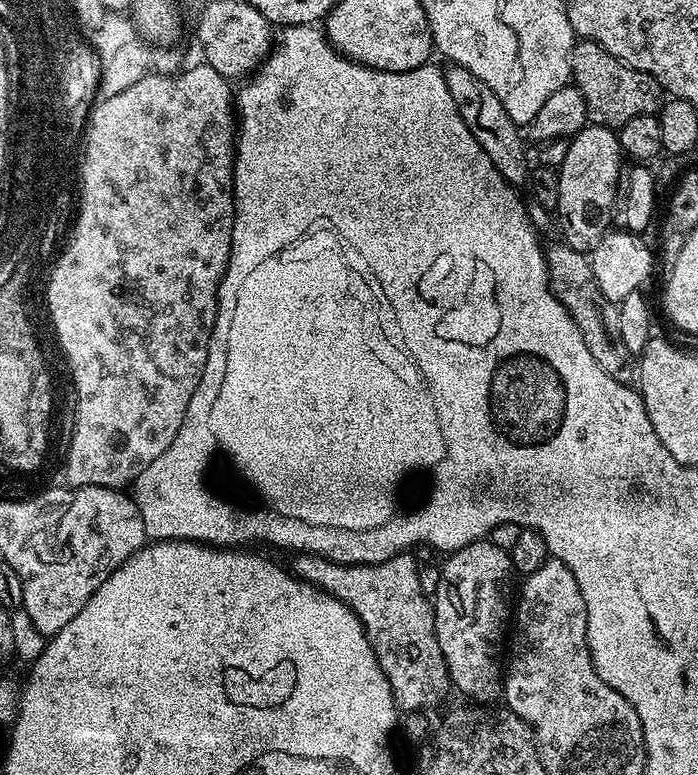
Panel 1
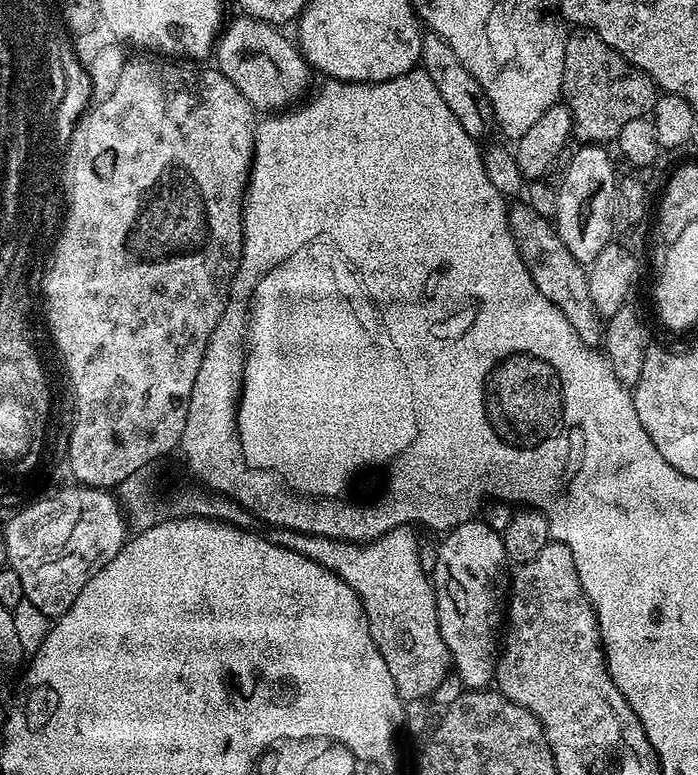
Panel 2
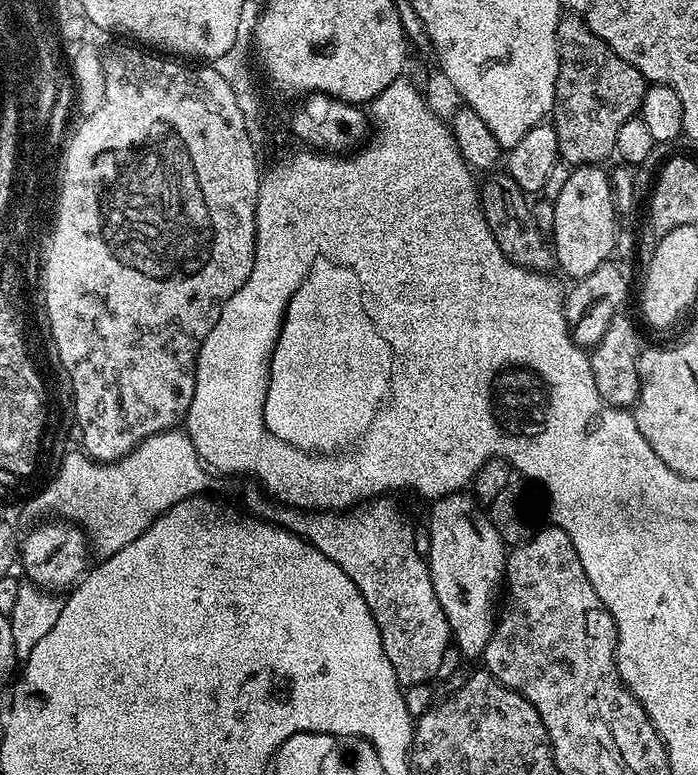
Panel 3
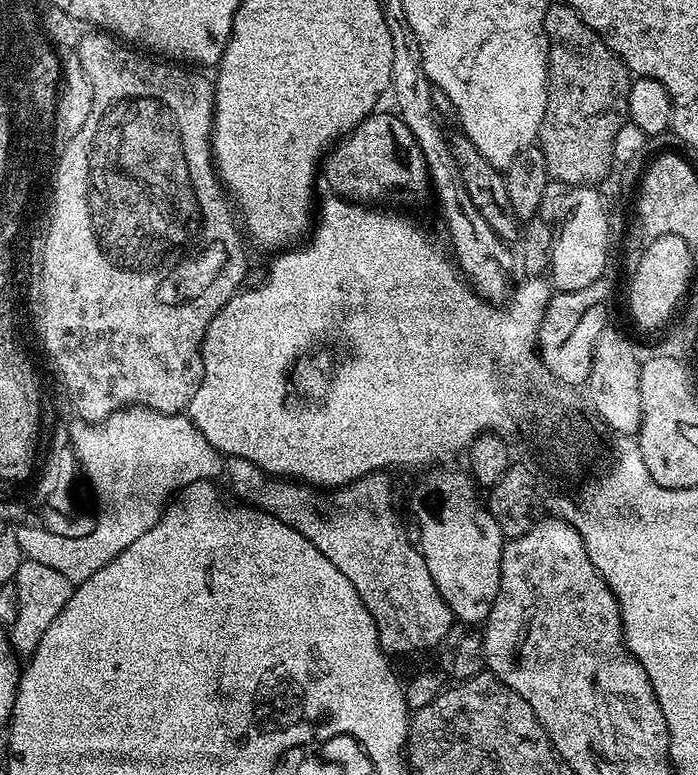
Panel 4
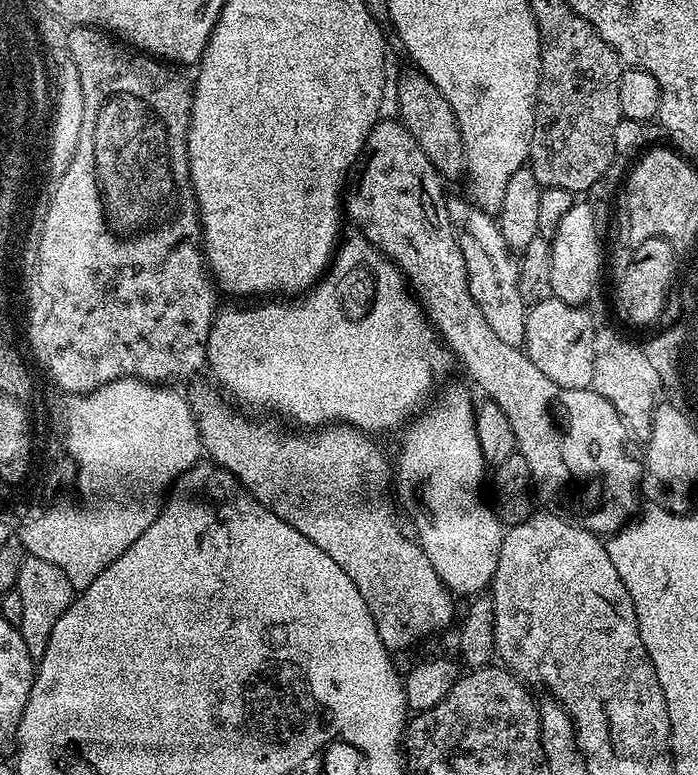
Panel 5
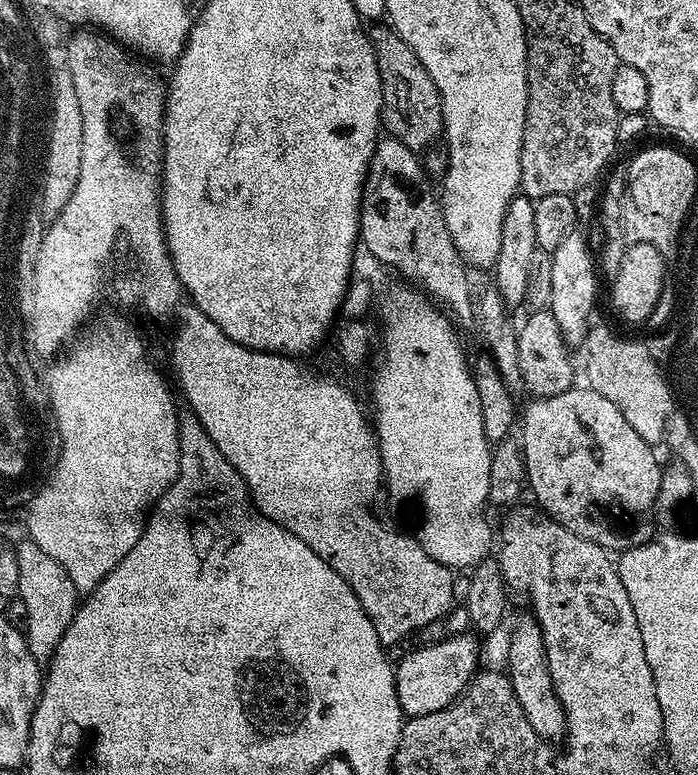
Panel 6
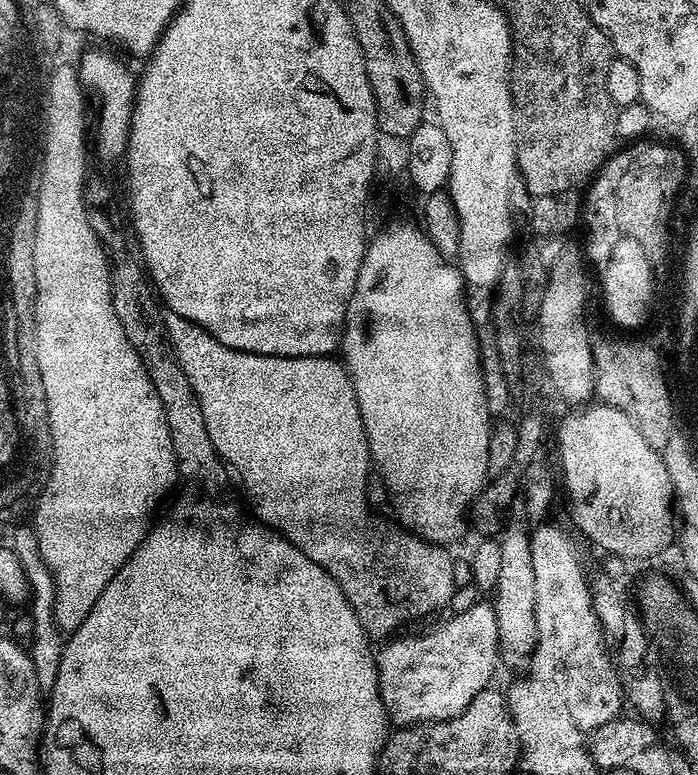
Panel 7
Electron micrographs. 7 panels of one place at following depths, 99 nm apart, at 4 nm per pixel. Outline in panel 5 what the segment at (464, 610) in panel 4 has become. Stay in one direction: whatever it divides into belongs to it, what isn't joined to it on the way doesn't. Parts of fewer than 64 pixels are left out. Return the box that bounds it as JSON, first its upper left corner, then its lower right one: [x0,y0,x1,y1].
[394,388,506,598]

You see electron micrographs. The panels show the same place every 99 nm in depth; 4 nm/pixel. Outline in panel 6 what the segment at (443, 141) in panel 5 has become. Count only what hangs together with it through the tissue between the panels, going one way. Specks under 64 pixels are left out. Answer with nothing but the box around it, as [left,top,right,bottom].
[371,26,444,154]

